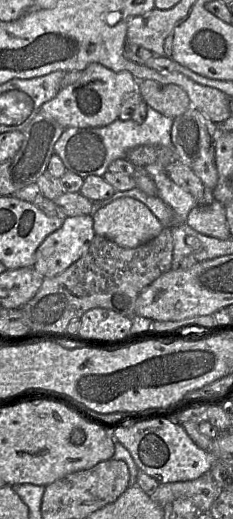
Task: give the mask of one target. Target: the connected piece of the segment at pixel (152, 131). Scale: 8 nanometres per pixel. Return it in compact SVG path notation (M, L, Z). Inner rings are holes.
M149 107L145 120L137 123L132 119L116 119L102 127L68 127L55 144L54 151L66 170L85 178L89 175L103 176L109 165L127 152L140 145L171 146L171 128L173 118L167 117Z

